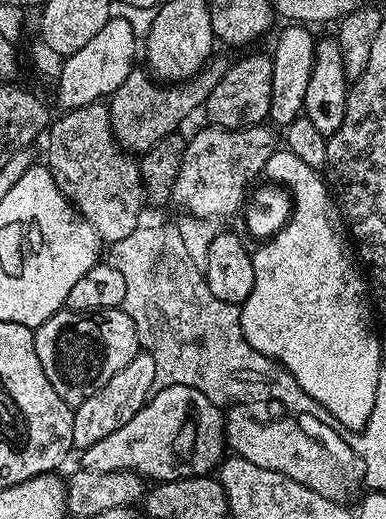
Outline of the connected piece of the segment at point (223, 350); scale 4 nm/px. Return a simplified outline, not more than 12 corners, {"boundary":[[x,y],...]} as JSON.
{"boundary":[[178,230],[110,244],[156,388],[324,409],[245,341]]}

